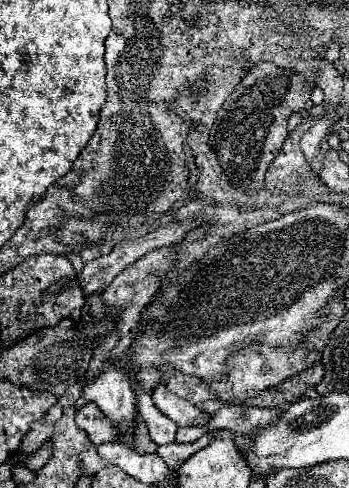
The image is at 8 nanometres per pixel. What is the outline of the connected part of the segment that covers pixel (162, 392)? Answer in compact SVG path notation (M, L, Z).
M156 385L152 389L152 399L154 405L170 417L178 427L188 427L188 425L204 425L210 421L210 415L202 413L196 405L188 403L186 399L180 399L172 395L164 385Z

